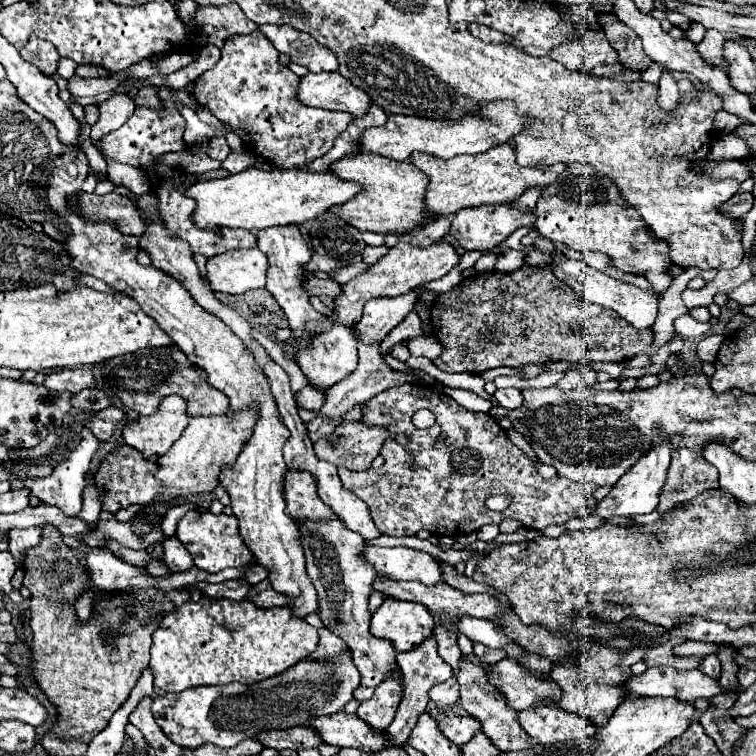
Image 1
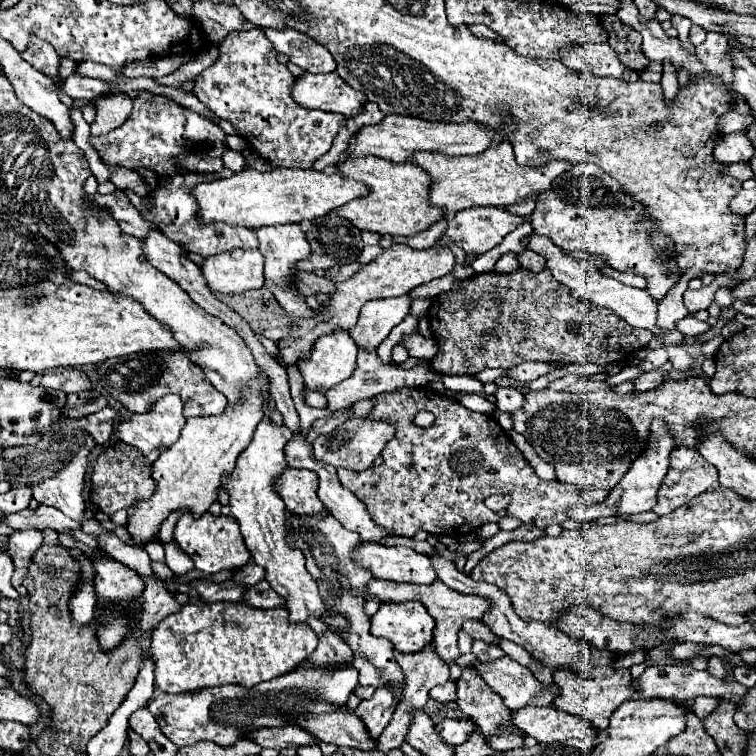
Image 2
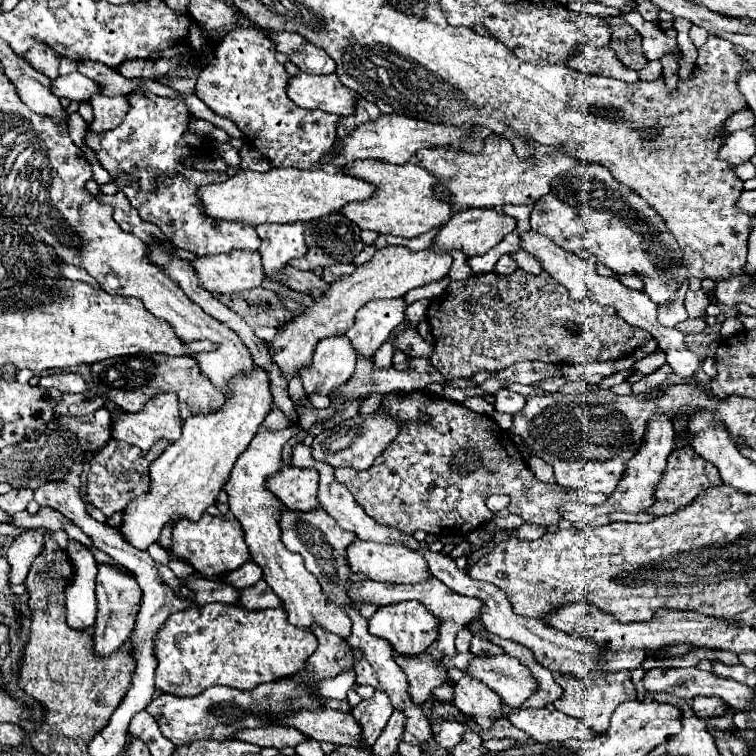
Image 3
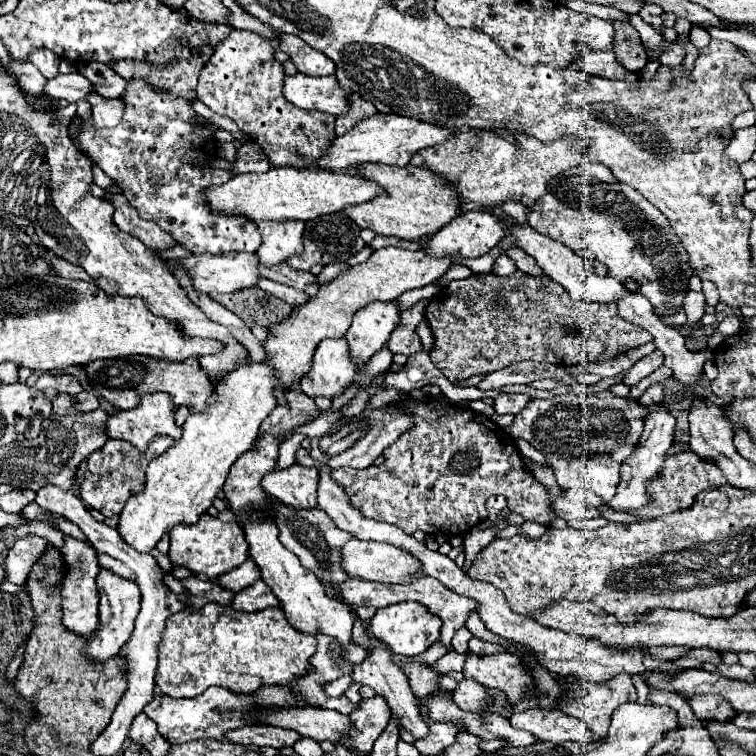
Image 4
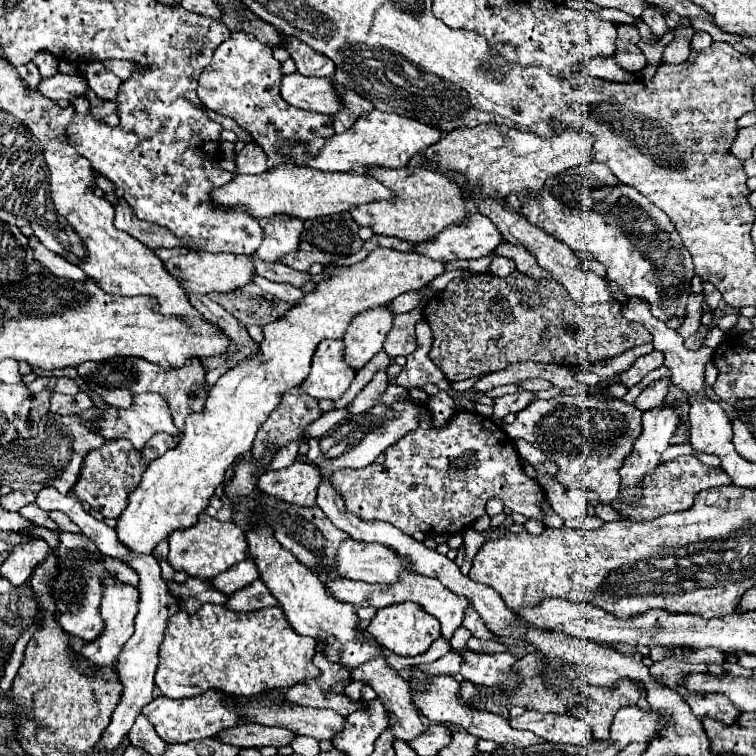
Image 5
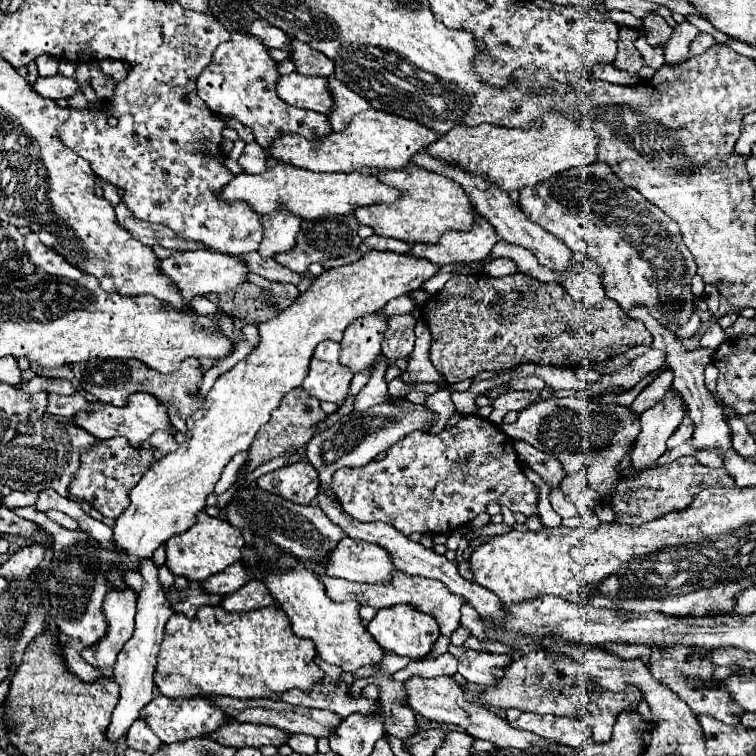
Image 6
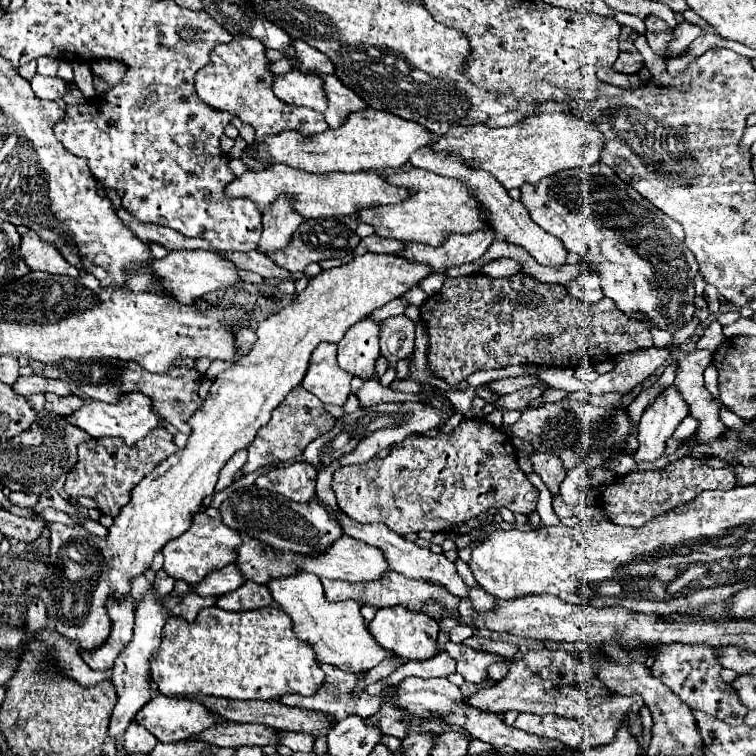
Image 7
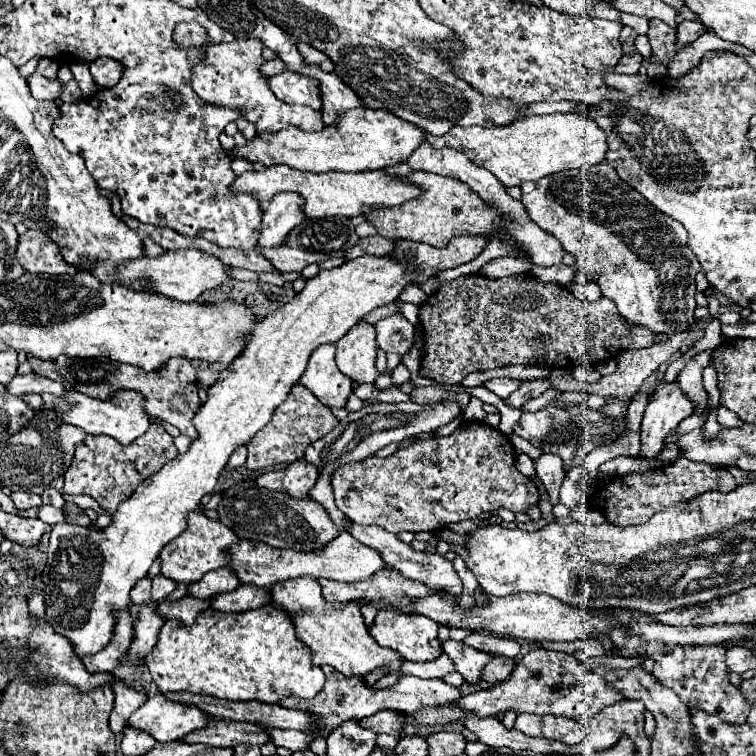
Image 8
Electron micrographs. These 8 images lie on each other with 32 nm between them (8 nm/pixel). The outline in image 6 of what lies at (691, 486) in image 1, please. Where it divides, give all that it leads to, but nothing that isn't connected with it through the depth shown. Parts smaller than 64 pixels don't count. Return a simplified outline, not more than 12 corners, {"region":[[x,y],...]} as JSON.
{"region":[[694,456],[616,486],[616,522],[644,524],[734,486],[724,468]]}

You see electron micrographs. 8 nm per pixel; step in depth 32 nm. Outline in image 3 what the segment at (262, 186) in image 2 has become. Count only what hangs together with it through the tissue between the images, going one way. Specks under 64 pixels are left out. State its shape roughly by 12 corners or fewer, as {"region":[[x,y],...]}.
{"region":[[240,170],[200,186],[208,218],[304,222],[366,200],[344,172]]}

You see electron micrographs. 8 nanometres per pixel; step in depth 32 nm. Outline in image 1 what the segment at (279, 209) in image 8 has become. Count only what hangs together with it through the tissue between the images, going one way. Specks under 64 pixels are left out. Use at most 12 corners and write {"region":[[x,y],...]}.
{"region":[[298,226],[258,232],[270,262],[266,290],[300,342],[324,322],[306,290],[312,258]]}

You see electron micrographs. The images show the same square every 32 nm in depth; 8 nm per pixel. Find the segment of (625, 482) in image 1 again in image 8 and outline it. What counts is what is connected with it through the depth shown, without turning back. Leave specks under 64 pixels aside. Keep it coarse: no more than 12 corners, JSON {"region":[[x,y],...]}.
{"region":[[656,382],[638,458],[658,458],[694,404],[676,382]]}

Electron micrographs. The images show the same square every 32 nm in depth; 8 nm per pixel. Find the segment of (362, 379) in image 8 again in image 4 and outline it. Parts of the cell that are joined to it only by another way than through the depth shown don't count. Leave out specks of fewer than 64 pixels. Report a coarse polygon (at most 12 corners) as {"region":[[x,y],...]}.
{"region":[[372,302],[346,332],[364,364],[400,322],[398,302]]}

